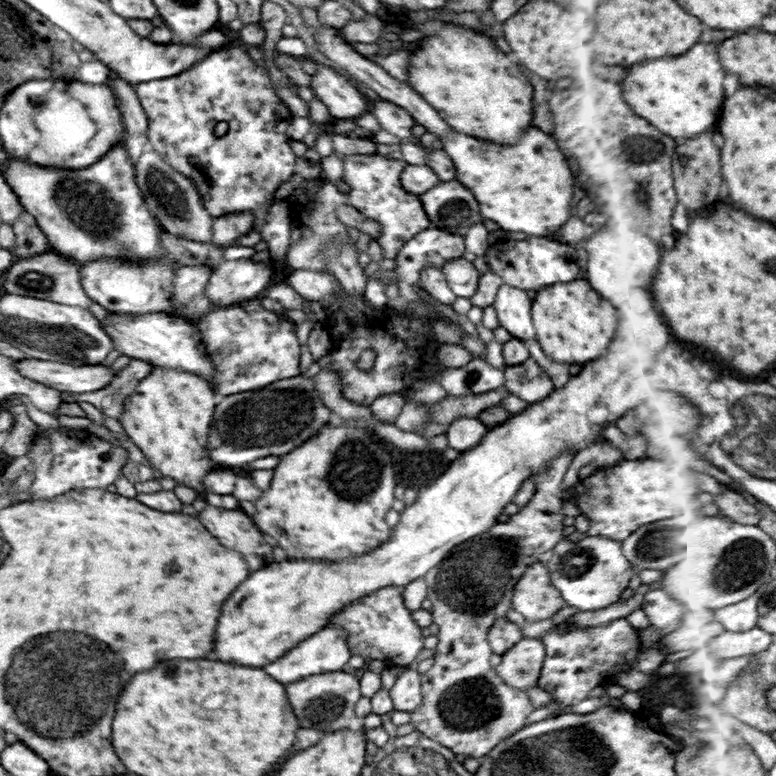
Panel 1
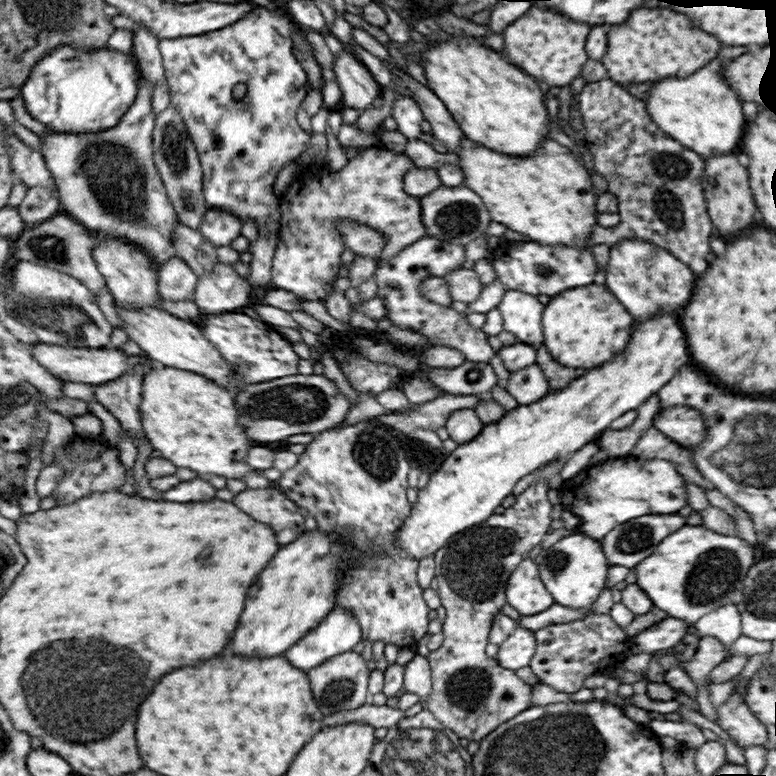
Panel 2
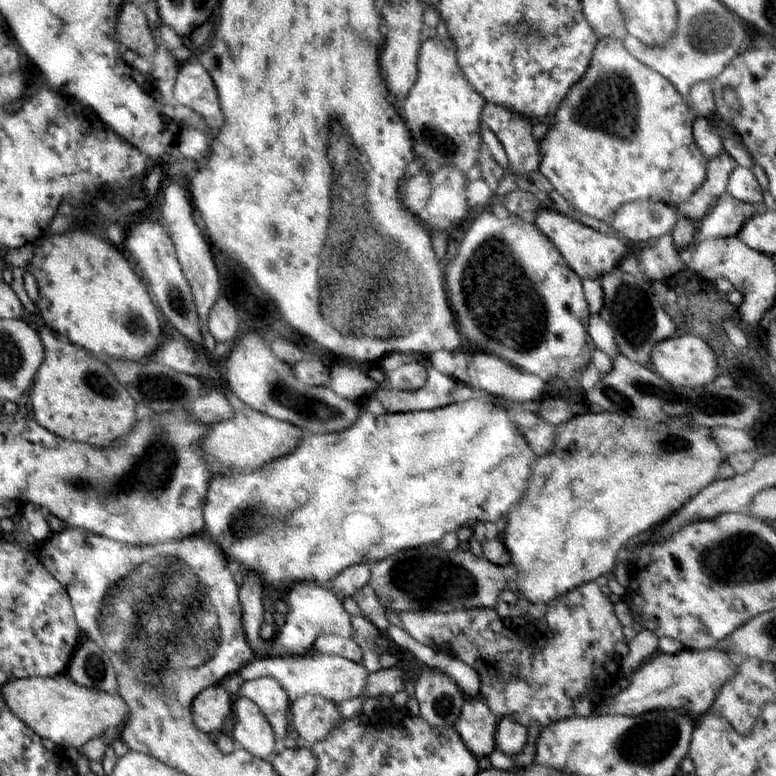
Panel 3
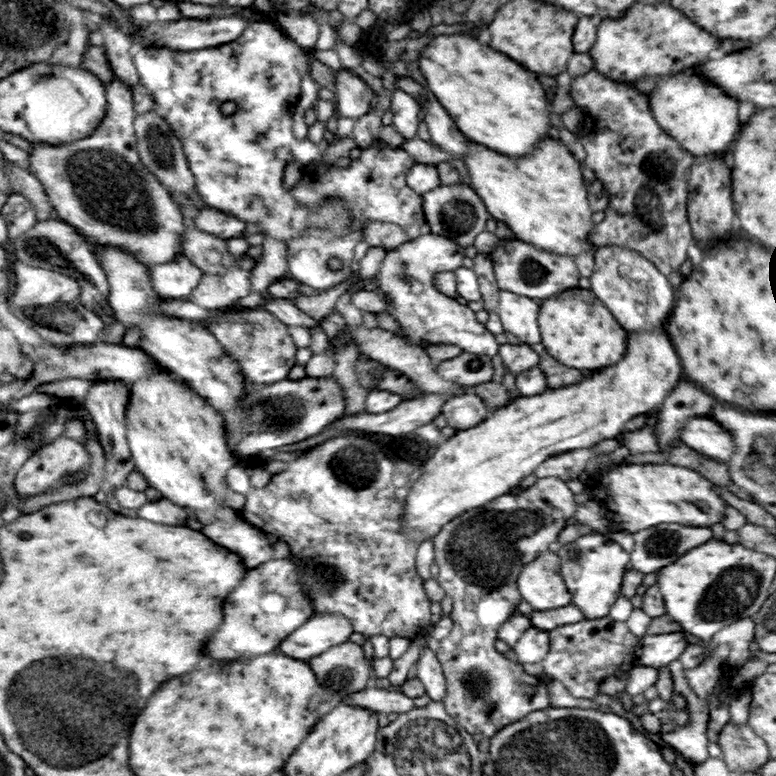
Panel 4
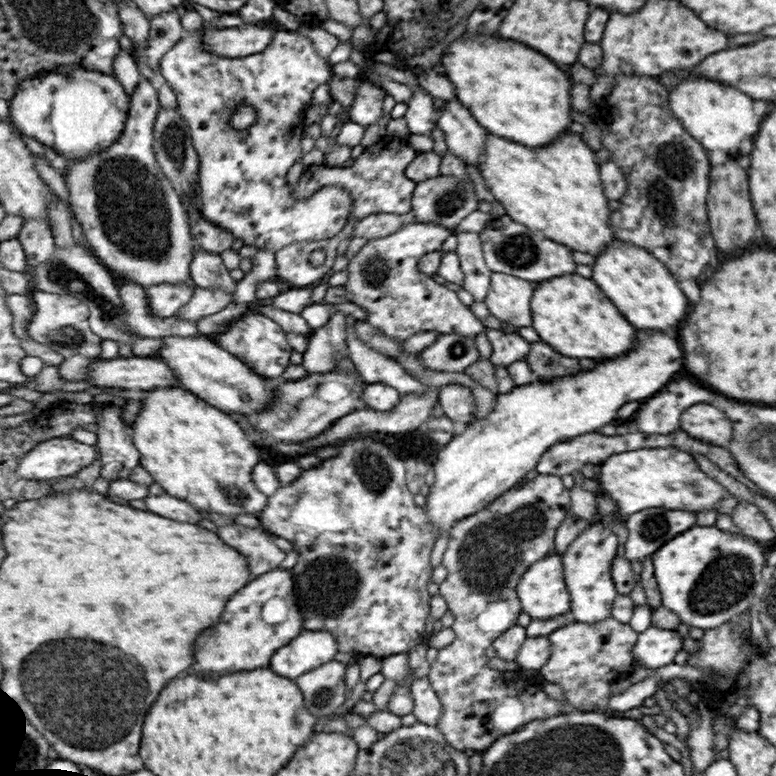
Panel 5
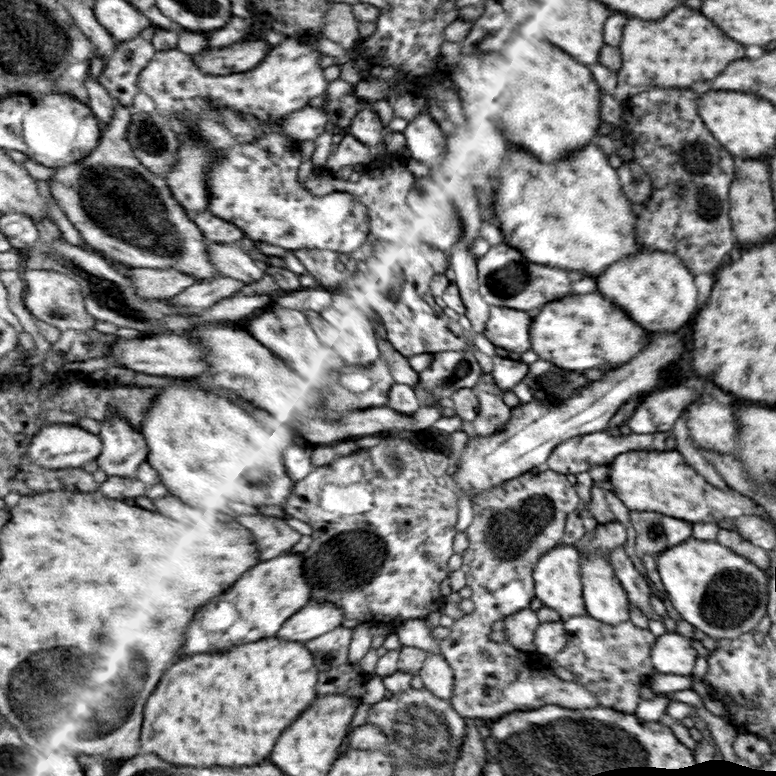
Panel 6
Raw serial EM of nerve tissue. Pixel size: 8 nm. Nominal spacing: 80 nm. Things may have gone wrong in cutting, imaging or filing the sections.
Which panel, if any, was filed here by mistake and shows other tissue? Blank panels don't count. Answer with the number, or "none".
3

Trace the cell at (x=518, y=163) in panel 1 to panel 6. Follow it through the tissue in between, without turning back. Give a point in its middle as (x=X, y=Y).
(x=567, y=213)

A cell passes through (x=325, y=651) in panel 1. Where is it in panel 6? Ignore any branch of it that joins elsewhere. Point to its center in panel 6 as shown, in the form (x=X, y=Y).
(x=317, y=619)

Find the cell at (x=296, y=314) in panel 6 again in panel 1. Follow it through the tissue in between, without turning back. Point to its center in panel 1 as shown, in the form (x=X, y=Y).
(x=253, y=348)

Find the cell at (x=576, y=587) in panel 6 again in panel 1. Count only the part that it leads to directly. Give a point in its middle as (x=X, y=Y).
(x=537, y=601)

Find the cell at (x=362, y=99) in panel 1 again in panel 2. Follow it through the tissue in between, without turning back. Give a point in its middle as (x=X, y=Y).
(x=359, y=86)

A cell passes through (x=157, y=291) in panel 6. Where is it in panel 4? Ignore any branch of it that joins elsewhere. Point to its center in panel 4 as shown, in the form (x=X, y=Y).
(x=177, y=281)

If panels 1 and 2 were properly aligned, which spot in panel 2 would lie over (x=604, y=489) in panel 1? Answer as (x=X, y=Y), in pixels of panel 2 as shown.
(x=582, y=488)

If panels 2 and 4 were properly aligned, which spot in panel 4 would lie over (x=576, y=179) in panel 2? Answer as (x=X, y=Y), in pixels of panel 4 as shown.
(x=563, y=174)

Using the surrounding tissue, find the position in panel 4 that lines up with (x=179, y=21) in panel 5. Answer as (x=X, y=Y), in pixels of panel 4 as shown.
(x=156, y=16)

